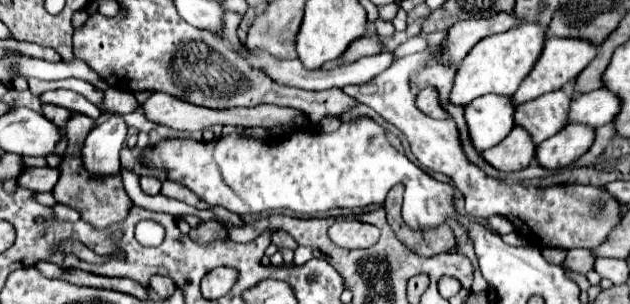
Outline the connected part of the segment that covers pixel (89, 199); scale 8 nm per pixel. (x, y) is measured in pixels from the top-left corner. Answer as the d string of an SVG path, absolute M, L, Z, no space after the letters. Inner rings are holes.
M79 113L71 115L71 119L65 127L65 137L69 135L67 137L67 149L65 149L61 163L59 163L61 175L59 175L59 181L51 193L53 193L55 201L61 201L61 203L73 207L75 211L79 211L83 221L91 223L93 227L105 229L117 221L123 221L133 203L123 189L121 175L107 177L107 179L93 179L93 177L87 177L87 171L81 167L81 145L83 145L83 139L87 137L87 133L91 131L91 127L95 127L95 121L91 117L85 117ZM73 135L81 135L81 137L73 137Z

